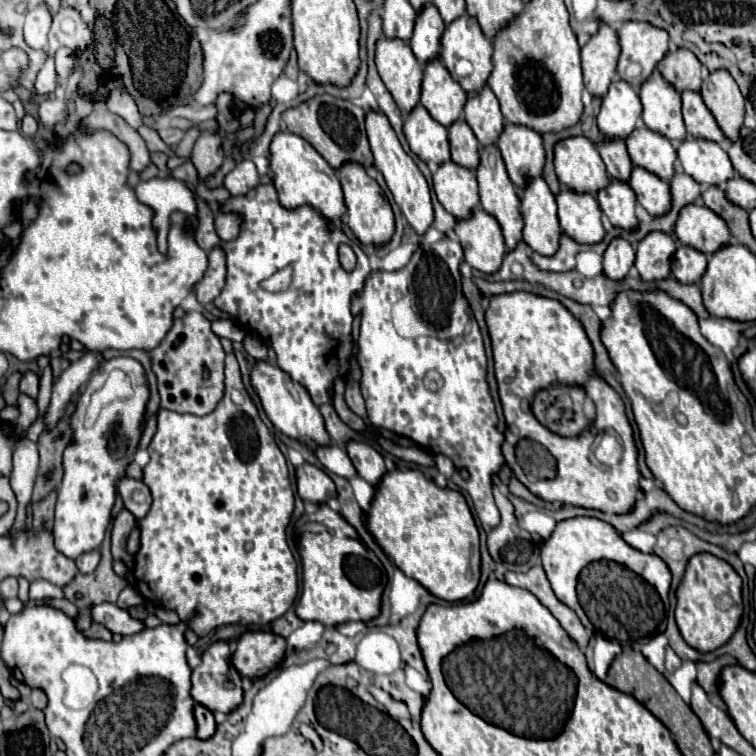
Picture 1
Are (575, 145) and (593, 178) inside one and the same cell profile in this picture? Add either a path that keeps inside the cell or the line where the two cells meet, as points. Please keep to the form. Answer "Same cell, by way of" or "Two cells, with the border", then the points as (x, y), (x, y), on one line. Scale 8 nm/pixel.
Same cell, by way of (593, 165), (595, 177)

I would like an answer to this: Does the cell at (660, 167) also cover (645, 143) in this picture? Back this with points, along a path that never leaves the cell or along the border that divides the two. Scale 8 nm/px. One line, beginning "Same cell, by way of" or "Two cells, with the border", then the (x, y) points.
Same cell, by way of (649, 154)

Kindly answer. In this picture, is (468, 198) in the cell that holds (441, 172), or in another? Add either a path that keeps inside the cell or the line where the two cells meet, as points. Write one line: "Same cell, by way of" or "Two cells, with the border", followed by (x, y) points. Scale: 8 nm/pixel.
Same cell, by way of (455, 184)

